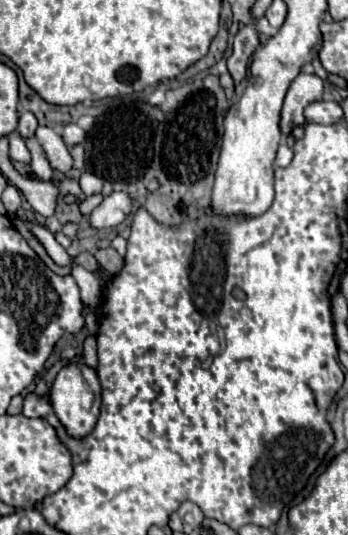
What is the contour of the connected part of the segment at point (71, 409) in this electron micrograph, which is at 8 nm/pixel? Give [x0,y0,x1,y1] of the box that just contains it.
[50,356,102,438]

